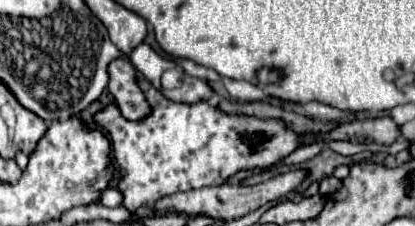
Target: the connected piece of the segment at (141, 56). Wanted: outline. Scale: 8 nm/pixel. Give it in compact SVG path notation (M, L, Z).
M141 43L139 47L135 47L135 51L131 51L131 65L145 79L149 79L159 91L163 91L163 87L159 83L163 71L167 71L167 69L179 69L179 65L175 61L159 57L147 43Z

